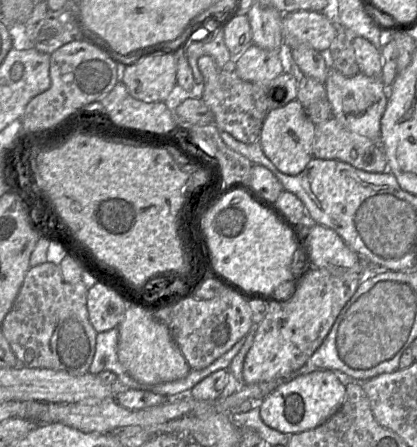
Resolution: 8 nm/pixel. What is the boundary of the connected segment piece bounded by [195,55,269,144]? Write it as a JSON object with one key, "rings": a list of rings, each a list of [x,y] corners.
{"rings":[[[207,55],[198,59],[198,68],[203,77],[203,86],[195,94],[213,113],[217,128],[245,144],[259,141],[262,124],[269,111],[267,87],[240,79],[232,64],[229,68],[219,68]]]}

